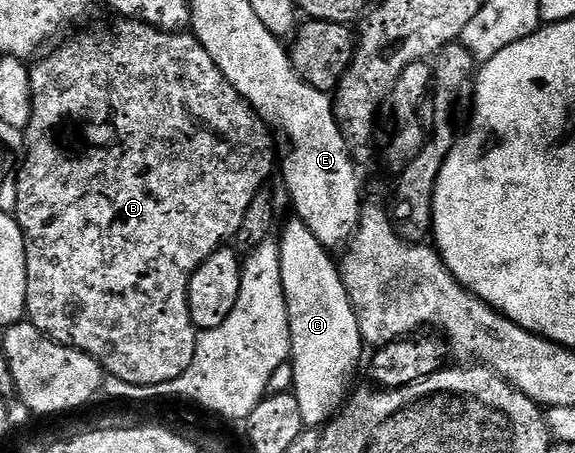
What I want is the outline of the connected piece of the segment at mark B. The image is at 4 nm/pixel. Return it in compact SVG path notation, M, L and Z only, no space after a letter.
M118 19L114 33L106 29L103 33L86 33L83 37L65 41L54 47L59 49L51 48L45 56L35 60L30 70L34 113L24 130L26 162L16 174L16 218L25 233L29 250L28 320L53 341L92 354L110 377L133 385L168 383L172 379L180 379L180 375L192 367L192 359L196 355L200 331L190 314L192 275L216 250L229 242L226 241L229 237L230 240L237 238L240 223L244 223L244 215L248 207L252 207L252 199L263 192L265 185L262 184L273 173L275 176L274 141L270 138L272 129L240 95L240 91L236 91L224 71L216 67L212 55L204 51L193 32L158 29L137 19Z

